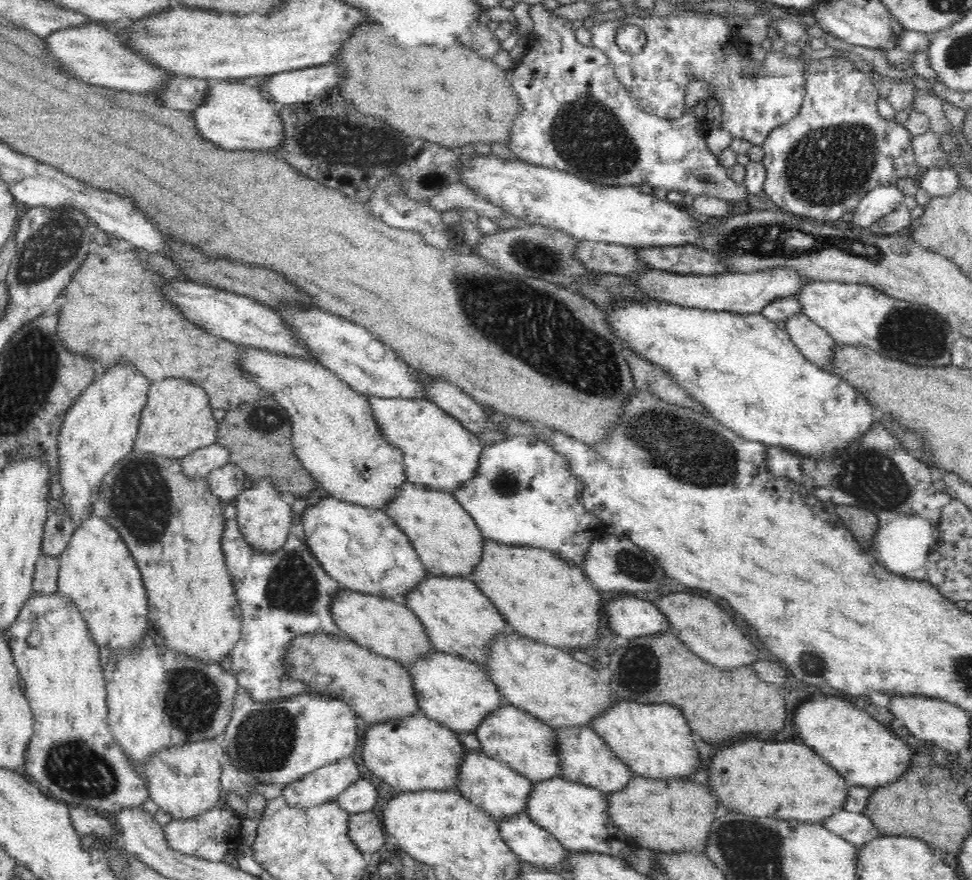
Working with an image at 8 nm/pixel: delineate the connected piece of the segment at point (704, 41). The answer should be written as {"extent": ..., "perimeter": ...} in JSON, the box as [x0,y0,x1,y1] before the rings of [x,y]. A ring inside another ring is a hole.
{"extent":[583,12,806,145],"perimeter":[[[699,12],[633,17],[630,21],[645,34],[645,45],[634,54],[622,51],[616,43],[618,28],[628,21],[620,18],[588,23],[583,34],[591,46],[609,53],[618,79],[643,112],[677,119],[684,115],[686,84],[692,80],[706,80],[712,84],[712,97],[720,102],[723,111],[720,125],[734,137],[744,138],[753,145],[762,145],[774,128],[786,124],[799,112],[804,95],[803,64],[806,58],[773,50],[761,63],[742,58],[746,47],[739,51],[743,43],[731,36],[721,16],[704,16]]]}

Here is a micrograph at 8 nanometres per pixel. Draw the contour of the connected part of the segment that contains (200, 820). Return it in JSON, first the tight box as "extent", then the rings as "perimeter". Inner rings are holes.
{"extent":[163,803,241,862],"perimeter":[[[221,803],[209,808],[208,812],[188,818],[188,820],[172,819],[163,827],[163,830],[171,848],[189,856],[222,862],[225,855],[241,840],[241,821],[228,806]]]}

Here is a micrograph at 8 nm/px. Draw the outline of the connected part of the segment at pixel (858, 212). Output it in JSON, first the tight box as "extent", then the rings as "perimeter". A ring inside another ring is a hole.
{"extent":[850,186,904,230],"perimeter":[[[883,186],[867,192],[853,210],[850,227],[871,230],[882,216],[896,210],[903,203],[904,194],[896,186]]]}

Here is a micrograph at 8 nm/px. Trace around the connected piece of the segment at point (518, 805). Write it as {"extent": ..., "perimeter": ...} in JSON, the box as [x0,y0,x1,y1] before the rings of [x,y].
{"extent":[458,750,535,822],"perimeter":[[[466,750],[461,766],[461,780],[458,792],[498,822],[513,819],[527,812],[530,796],[535,788],[532,781],[510,768],[505,762],[486,756],[482,750]]]}

